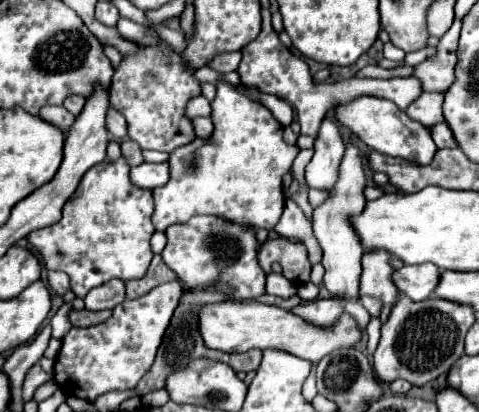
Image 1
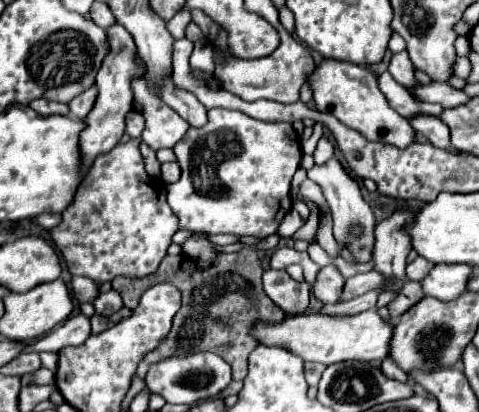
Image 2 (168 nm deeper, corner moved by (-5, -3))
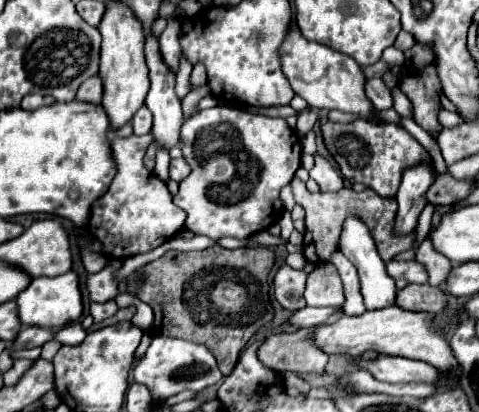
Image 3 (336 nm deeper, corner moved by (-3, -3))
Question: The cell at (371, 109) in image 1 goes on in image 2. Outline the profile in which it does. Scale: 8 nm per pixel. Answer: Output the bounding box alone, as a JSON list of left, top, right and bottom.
[306,59,414,149]

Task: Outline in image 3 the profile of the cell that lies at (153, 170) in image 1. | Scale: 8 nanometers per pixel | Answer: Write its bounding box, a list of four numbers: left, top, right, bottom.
[170,159,190,181]

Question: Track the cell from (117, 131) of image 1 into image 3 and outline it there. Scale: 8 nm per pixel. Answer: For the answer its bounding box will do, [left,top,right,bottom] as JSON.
[132,107,152,135]

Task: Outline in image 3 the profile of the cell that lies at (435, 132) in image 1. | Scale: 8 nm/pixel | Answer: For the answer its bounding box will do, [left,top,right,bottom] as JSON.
[392,87,412,119]

